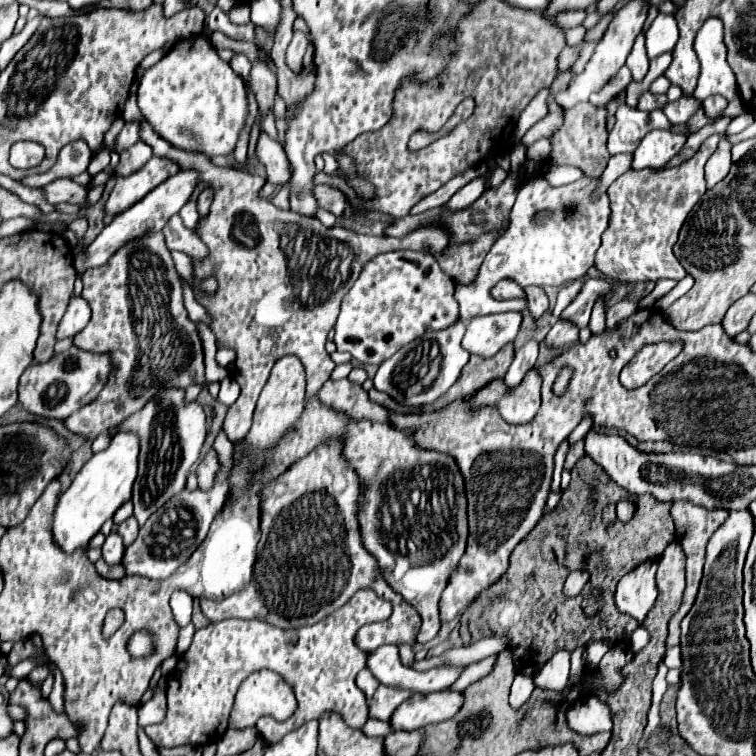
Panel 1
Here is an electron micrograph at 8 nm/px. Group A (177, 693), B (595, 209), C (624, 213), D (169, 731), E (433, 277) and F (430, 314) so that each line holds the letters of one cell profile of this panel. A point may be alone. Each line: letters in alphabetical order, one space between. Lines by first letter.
A D
B
C
E F

